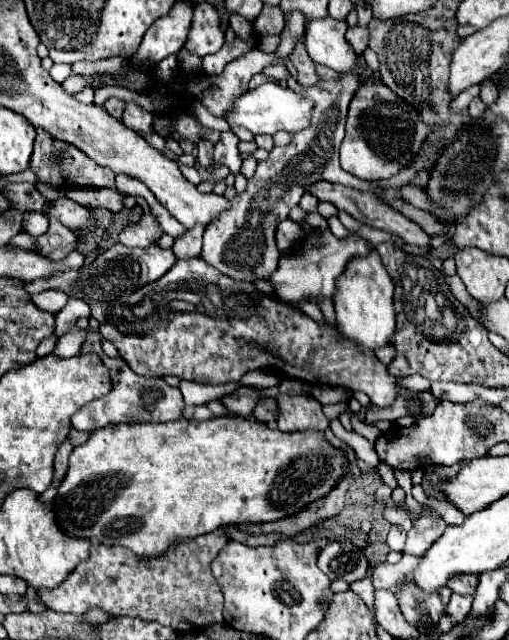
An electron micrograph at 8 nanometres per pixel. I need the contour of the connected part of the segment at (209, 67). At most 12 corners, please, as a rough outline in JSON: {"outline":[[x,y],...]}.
{"outline":[[236,39],[218,53],[202,57],[206,75],[220,75],[232,59],[250,47]]}

